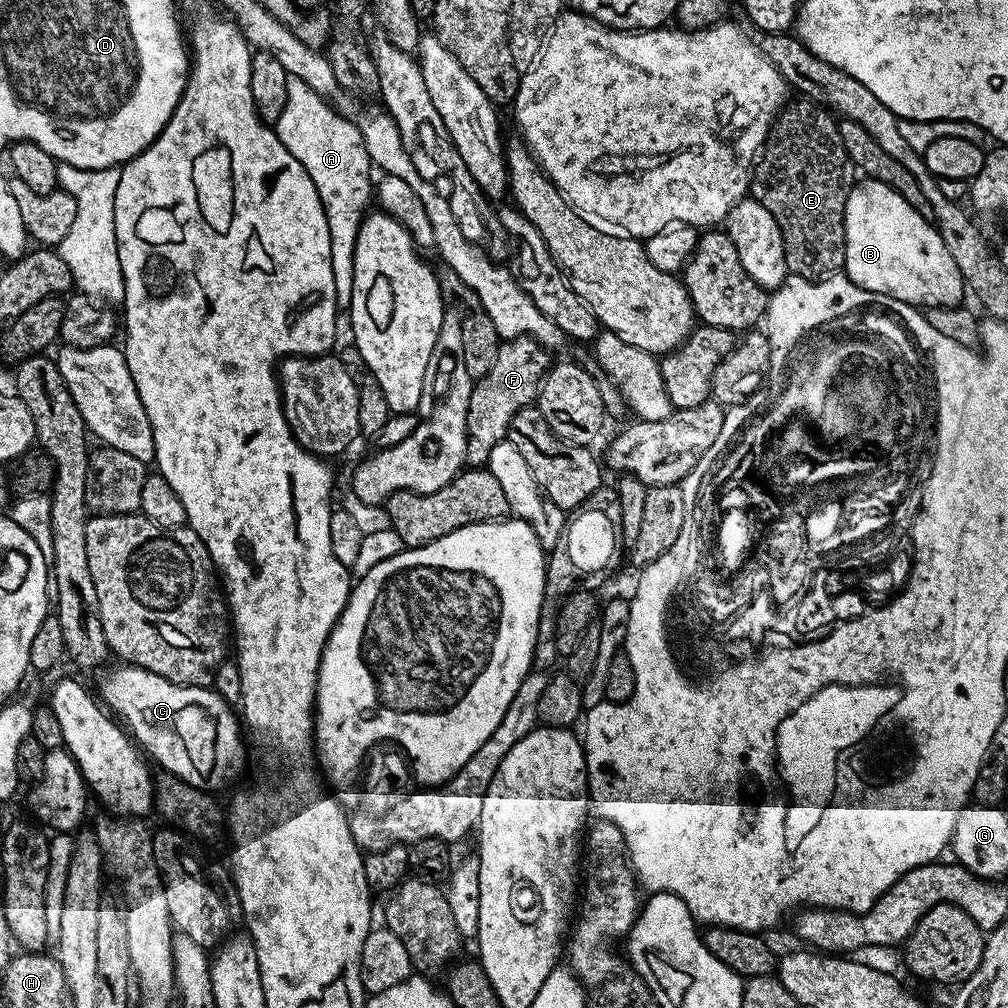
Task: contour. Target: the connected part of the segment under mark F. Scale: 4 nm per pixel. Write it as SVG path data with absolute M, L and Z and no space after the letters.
M519 336L513 340L505 340L498 350L498 359L494 361L490 374L486 374L482 379L475 381L470 394L470 406L466 410L466 434L468 441L466 442L465 461L472 466L487 465L490 458L490 450L494 450L494 446L498 446L498 442L502 442L508 435L508 427L514 418L514 414L518 414L518 410L529 407L540 395L540 384L544 381L544 374L550 367L549 349L544 348L534 338L529 336Z

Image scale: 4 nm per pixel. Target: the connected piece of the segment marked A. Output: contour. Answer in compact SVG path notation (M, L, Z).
M289 79L286 86L286 110L282 110L282 118L278 118L278 122L274 125L276 137L282 142L282 146L286 146L286 150L290 150L290 154L294 154L294 158L298 158L298 162L302 162L302 166L306 170L306 174L310 174L310 182L314 182L314 186L318 190L318 198L322 198L322 206L326 210L326 222L330 226L330 262L334 266L334 294L336 295L336 311L340 314L348 314L352 311L352 291L354 290L354 248L358 242L358 230L360 223L364 221L366 213L369 211L368 199L370 201L374 196L374 178L372 180L371 172L374 172L374 165L371 158L366 154L366 146L364 139L360 133L359 127L347 115L341 115L328 103L324 97L315 93L314 90L300 80Z

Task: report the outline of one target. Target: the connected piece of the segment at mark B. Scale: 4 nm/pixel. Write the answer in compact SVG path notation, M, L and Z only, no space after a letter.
M861 179L855 185L846 202L844 215L846 230L846 258L842 272L858 287L875 293L877 297L898 298L907 304L914 304L924 310L929 308L954 308L961 303L966 293L966 285L958 266L954 266L954 258L950 258L950 250L946 250L946 242L942 242L940 232L929 217L923 216L902 194L890 190L877 180Z

